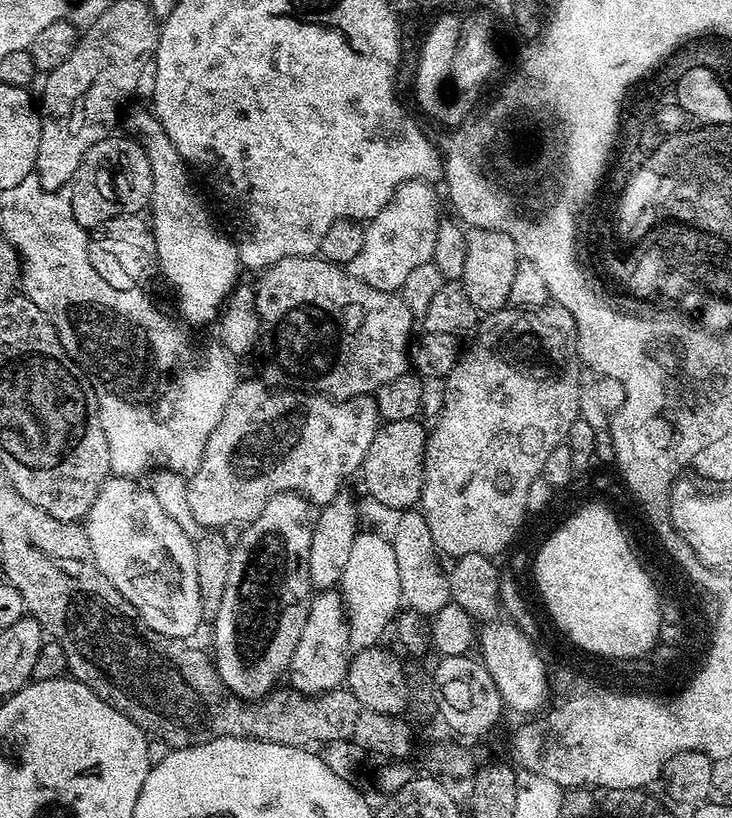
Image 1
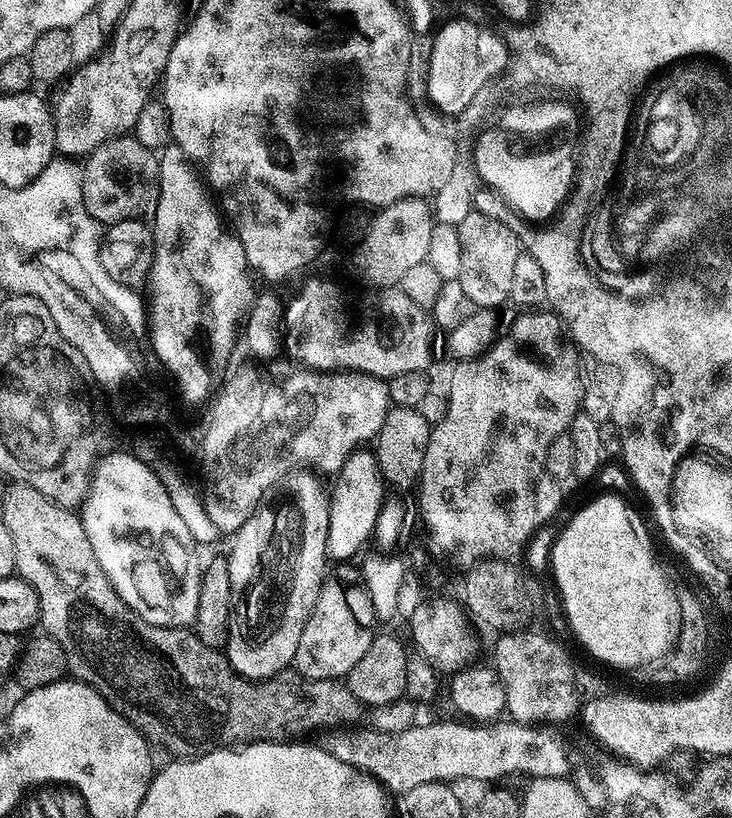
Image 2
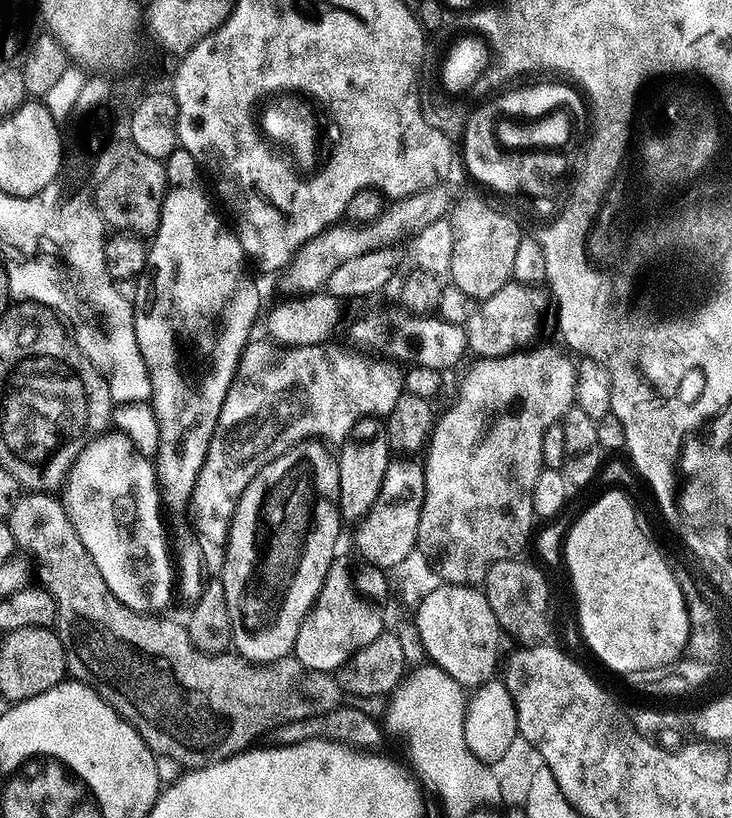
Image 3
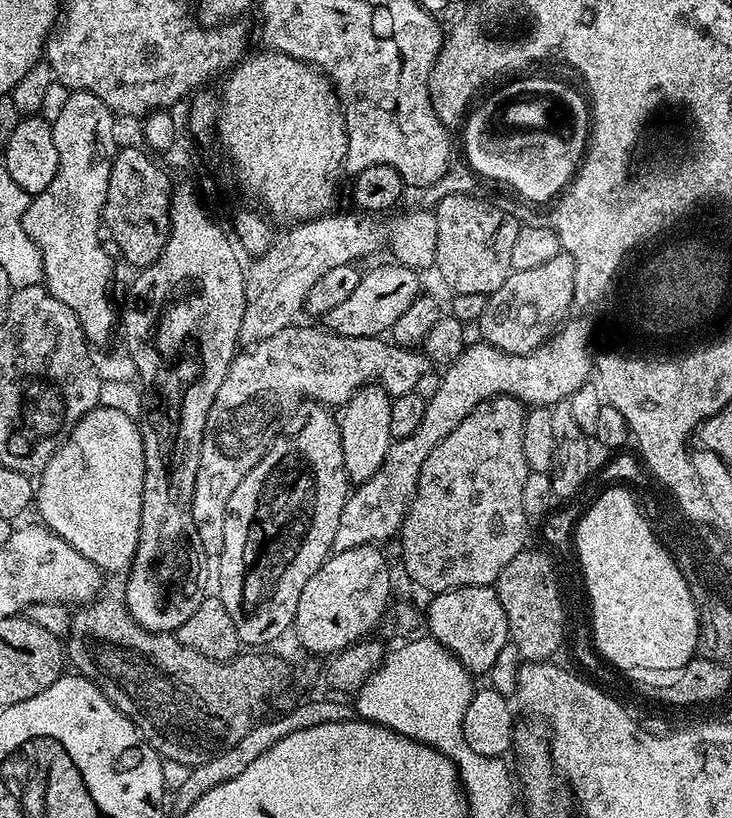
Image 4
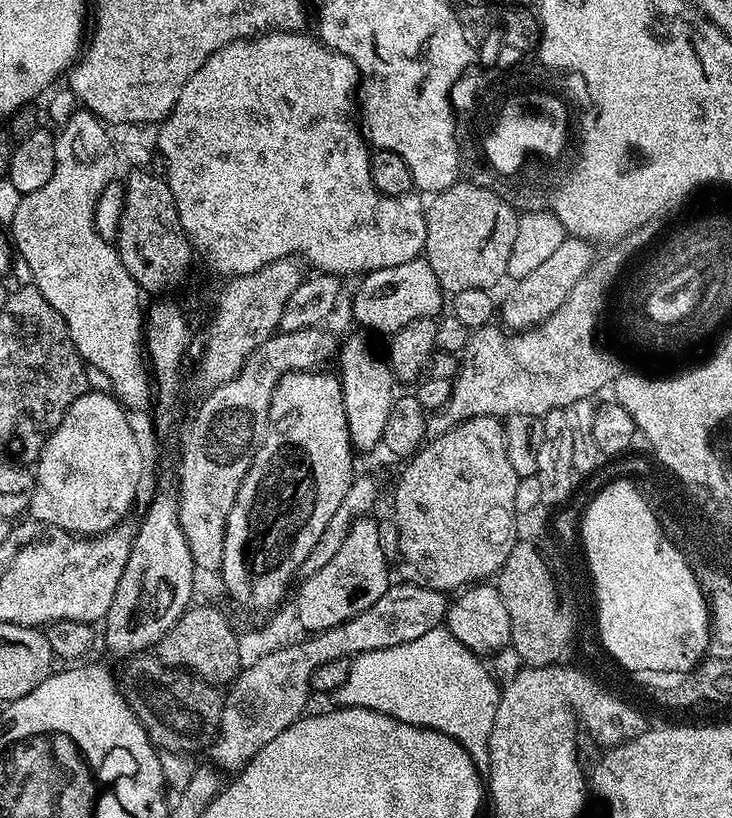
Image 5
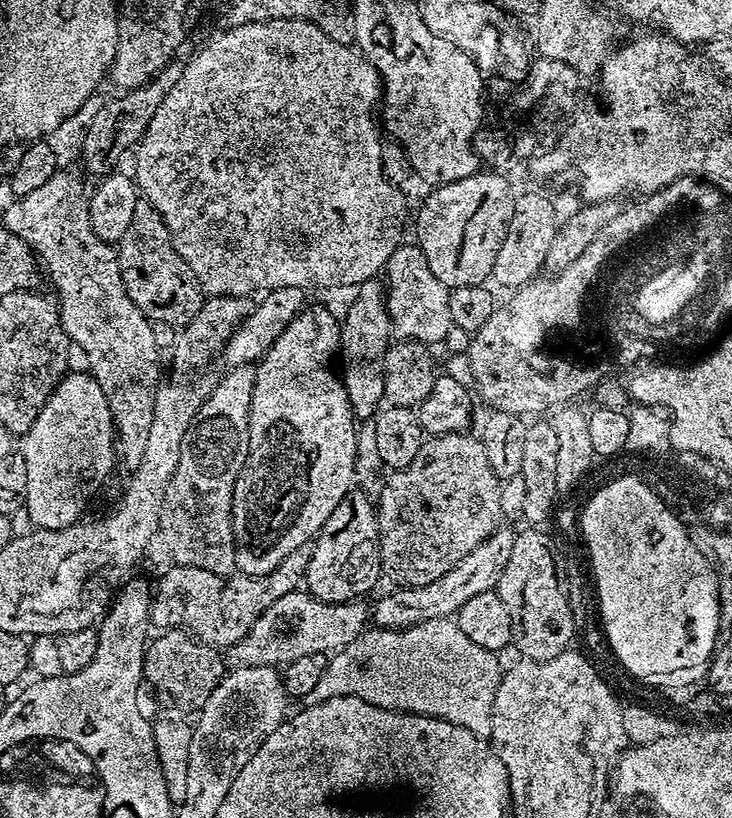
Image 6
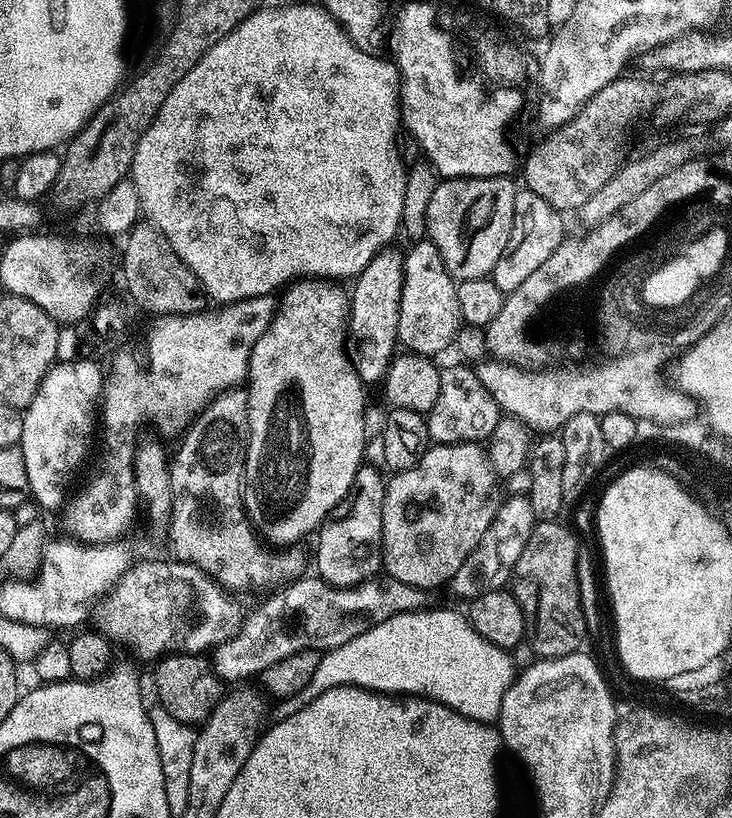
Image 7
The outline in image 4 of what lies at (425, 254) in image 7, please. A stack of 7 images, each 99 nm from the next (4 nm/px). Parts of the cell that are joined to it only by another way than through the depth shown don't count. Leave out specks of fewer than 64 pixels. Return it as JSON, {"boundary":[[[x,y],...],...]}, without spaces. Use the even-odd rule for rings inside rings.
{"boundary":[[[399,262],[384,264],[381,268],[365,271],[360,277],[358,287],[349,296],[334,306],[326,317],[326,327],[329,332],[336,332],[339,336],[362,338],[363,336],[380,336],[387,333],[398,322],[399,316],[409,309],[410,302],[421,295],[420,280],[415,271],[404,267]]]}

